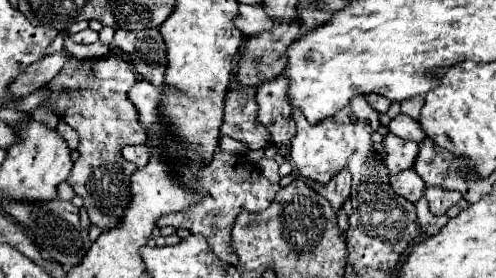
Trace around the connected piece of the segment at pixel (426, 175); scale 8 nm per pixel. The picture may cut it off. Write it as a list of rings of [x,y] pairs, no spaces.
[[[426,137],[420,143],[418,157],[414,161],[414,171],[422,177],[426,185],[446,187],[464,195],[468,191],[468,181],[462,175],[472,175],[472,169],[466,163],[468,159],[450,155],[450,151],[442,151],[442,147],[438,147],[430,137]]]

